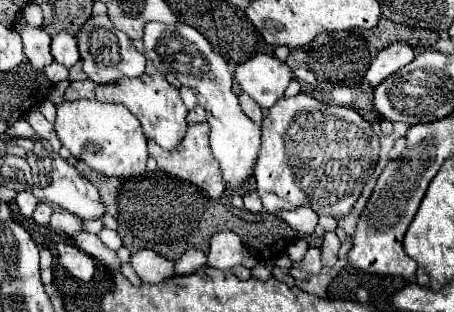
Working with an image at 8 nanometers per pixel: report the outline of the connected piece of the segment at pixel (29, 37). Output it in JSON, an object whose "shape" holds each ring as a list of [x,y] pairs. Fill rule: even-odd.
{"shape":[[[21,24],[19,34],[23,38],[23,52],[25,52],[27,60],[31,62],[31,66],[45,68],[53,62],[51,52],[49,52],[51,36],[43,28],[33,28],[29,24]]]}

